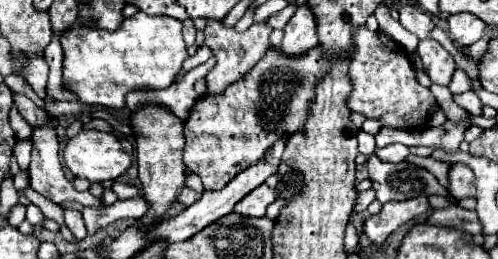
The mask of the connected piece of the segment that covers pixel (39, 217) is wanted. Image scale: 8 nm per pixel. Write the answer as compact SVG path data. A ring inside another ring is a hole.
M30 204L26 208L26 219L35 226L40 226L45 216L41 212L40 208L34 204Z

